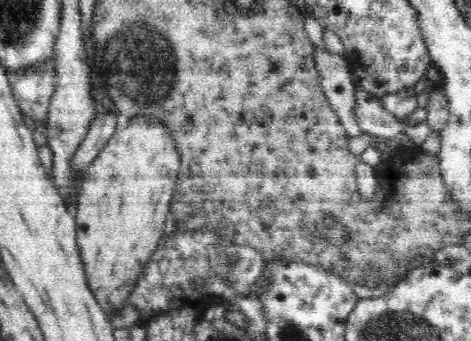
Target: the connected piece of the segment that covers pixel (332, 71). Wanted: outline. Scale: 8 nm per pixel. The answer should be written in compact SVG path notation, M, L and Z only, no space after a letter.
M315 47L315 64L321 86L333 112L338 115L349 137L363 134L357 123L356 86L352 82L345 56Z

